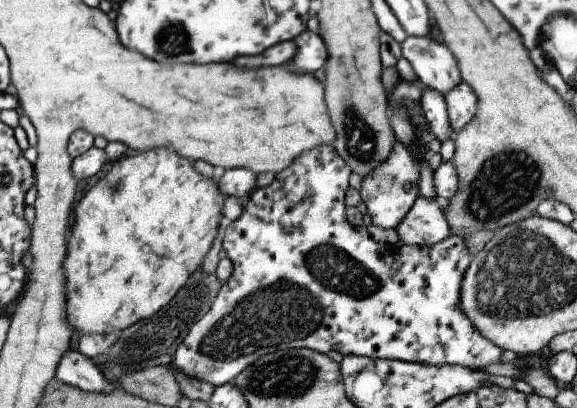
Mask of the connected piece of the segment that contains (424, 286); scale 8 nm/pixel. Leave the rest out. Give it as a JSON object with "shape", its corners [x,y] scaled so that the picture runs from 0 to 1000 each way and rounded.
{"shape":[[[562,355],[513,385],[497,414],[475,426],[466,456],[445,458],[428,490],[423,490],[418,527],[385,556],[385,610],[390,615],[390,632],[402,650],[399,681],[383,696],[362,757],[328,804],[324,821],[300,863],[298,887],[291,897],[298,912],[319,914],[373,951],[404,936],[411,917],[430,895],[438,895],[449,877],[499,855],[530,855],[563,870],[570,860],[581,860],[591,870],[638,875],[646,882],[669,880],[749,897],[794,895],[827,907],[867,887],[870,858],[834,824],[811,784],[811,775],[797,760],[799,696],[818,632],[804,598],[804,586],[780,576],[749,603],[685,600],[679,605],[652,598],[629,551],[615,559],[598,537],[596,473],[603,461],[607,424],[601,402],[581,375],[579,363],[574,355]]]}

